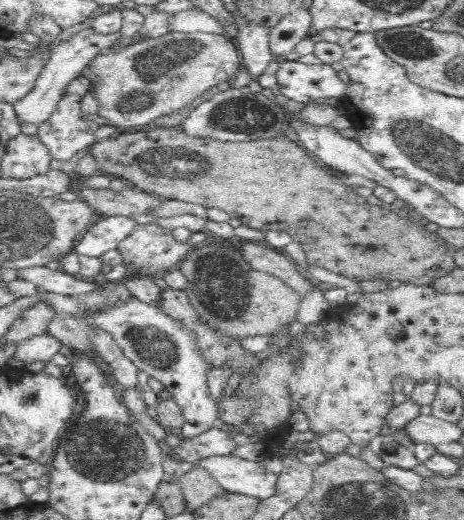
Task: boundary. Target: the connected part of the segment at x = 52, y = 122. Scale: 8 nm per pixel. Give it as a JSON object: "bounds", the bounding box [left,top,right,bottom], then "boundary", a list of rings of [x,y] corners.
{"bounds":[36,75,96,168],"boundary":[[[81,75],[69,82],[66,90],[68,94],[62,96],[49,120],[39,125],[36,135],[39,137],[39,142],[47,149],[53,165],[69,168],[83,148],[87,148],[96,142],[96,136],[83,120],[80,109],[80,100],[87,91],[91,90],[91,80]]]}

